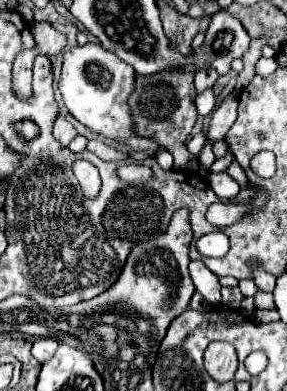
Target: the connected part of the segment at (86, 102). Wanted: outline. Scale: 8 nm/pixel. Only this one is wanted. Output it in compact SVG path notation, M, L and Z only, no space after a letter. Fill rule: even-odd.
M86 42L84 46L74 46L64 54L64 66L62 66L58 88L60 88L66 108L80 124L88 126L90 130L106 138L124 142L132 150L156 152L158 146L134 134L132 120L130 120L130 108L126 108L130 88L134 88L132 86L134 78L136 78L134 68L130 68L130 64L114 56L114 52L104 50L100 44Z

